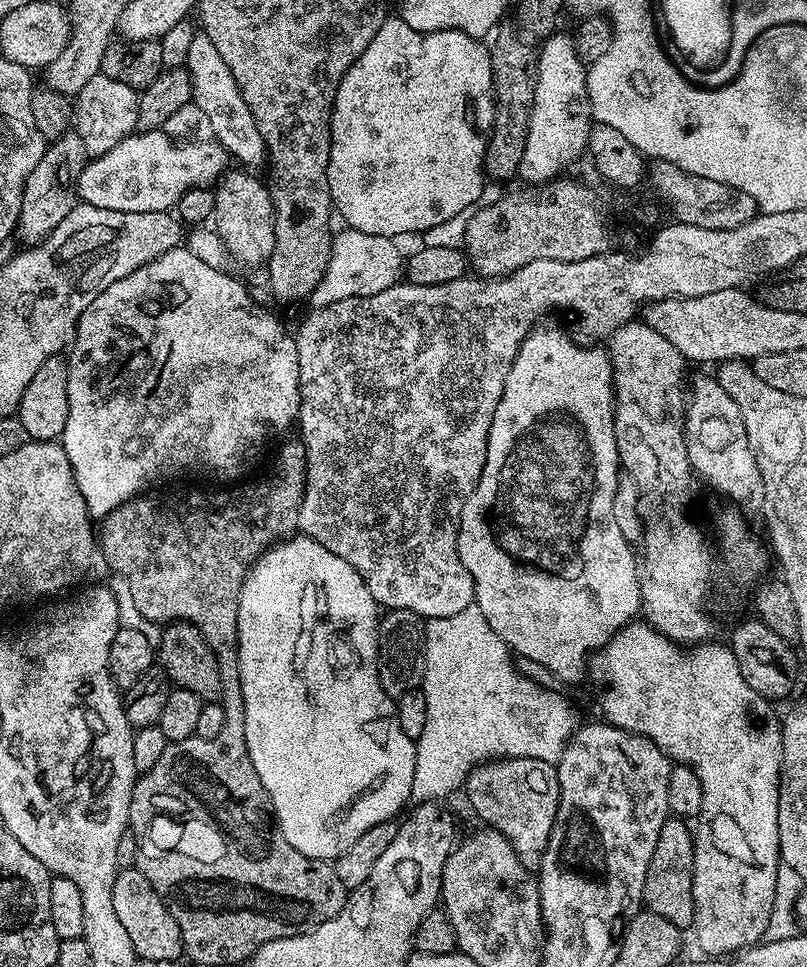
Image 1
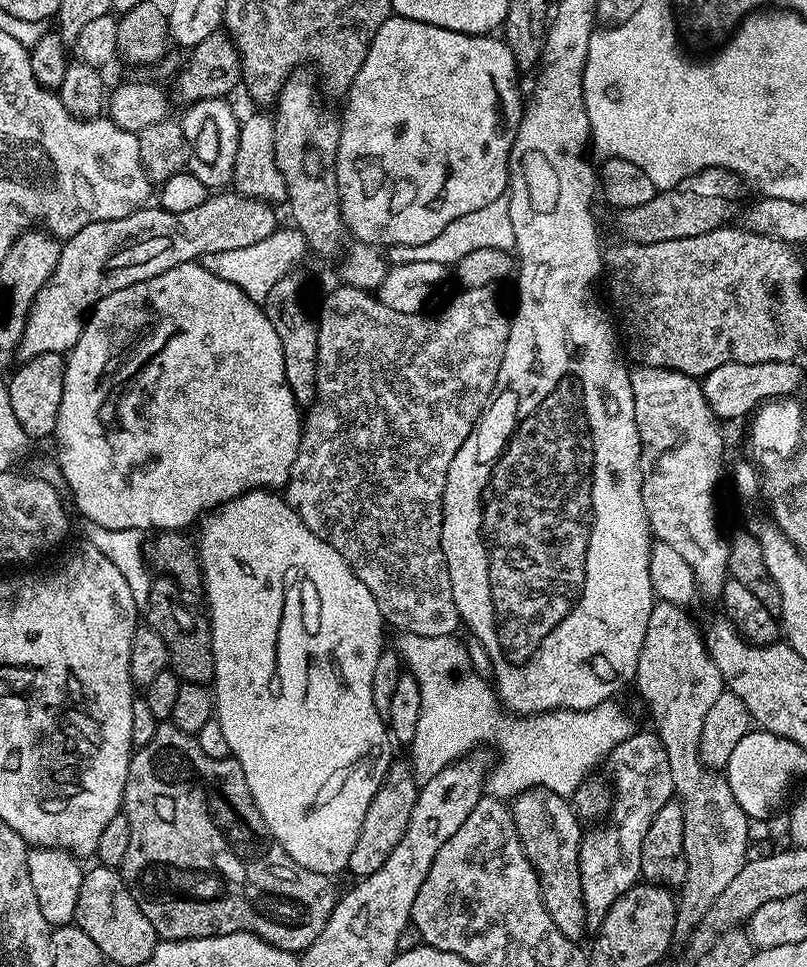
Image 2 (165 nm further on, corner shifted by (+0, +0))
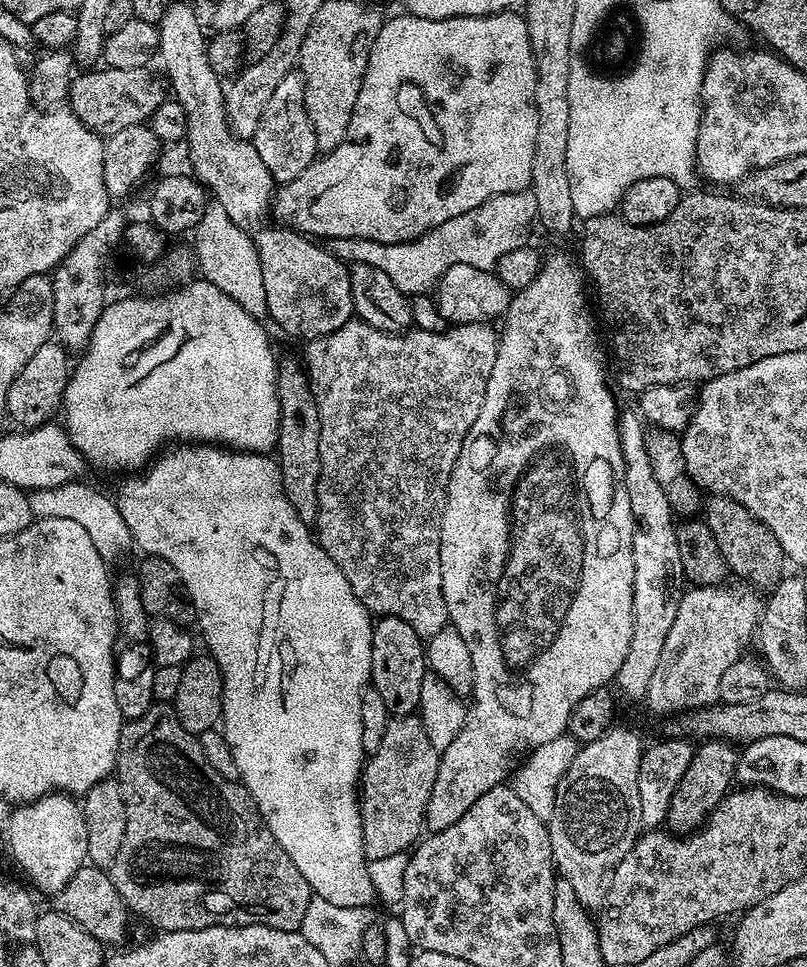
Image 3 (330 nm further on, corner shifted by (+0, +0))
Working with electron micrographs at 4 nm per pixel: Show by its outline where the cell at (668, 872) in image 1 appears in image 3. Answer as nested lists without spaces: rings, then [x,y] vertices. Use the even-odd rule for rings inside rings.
[[[705,740],[693,751],[690,766],[686,766],[686,774],[682,774],[682,782],[678,782],[674,798],[670,798],[666,824],[673,833],[695,832],[706,823],[709,812],[720,805],[733,787],[739,757],[737,745],[727,740]]]

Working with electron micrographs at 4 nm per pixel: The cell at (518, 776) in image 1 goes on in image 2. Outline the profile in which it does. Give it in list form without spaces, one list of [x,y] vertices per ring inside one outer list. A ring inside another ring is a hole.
[[[531,788],[515,797],[510,807],[518,838],[526,850],[526,858],[534,866],[536,876],[540,880],[540,893],[546,906],[546,914],[550,914],[554,926],[558,926],[558,930],[562,930],[566,938],[579,941],[579,936],[586,932],[580,878],[582,826],[573,805],[565,797],[550,790]]]

